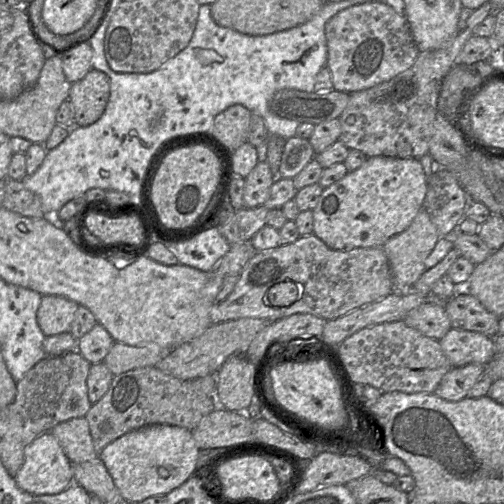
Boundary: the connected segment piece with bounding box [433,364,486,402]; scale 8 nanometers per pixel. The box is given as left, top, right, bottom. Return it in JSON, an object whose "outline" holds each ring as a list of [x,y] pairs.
{"outline":[[[469,364],[452,368],[443,376],[433,393],[439,398],[451,402],[466,398],[478,378],[485,372],[485,366]]]}

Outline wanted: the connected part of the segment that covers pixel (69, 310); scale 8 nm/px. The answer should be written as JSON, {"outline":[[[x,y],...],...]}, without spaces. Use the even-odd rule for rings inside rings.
{"outline":[[[42,295],[37,310],[37,323],[44,335],[52,336],[70,332],[79,305],[66,297]]]}

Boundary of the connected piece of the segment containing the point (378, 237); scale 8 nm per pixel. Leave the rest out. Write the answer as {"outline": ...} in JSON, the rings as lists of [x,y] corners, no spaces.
{"outline":[[[387,156],[367,158],[358,169],[324,188],[312,210],[313,234],[333,250],[382,247],[389,238],[402,233],[411,225],[423,209],[426,192],[427,177],[419,159]]]}

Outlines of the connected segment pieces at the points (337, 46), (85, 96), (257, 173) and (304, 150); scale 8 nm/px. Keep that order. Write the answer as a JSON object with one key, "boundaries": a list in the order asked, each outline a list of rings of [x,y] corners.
{"boundaries":[[[[367,1],[337,12],[326,22],[325,35],[328,51],[326,67],[331,73],[333,89],[340,92],[354,93],[389,81],[411,68],[420,53],[405,15],[398,14],[380,1]]],[[[90,69],[80,80],[71,84],[68,100],[74,111],[76,126],[96,122],[103,114],[110,96],[110,78],[102,71]]],[[[267,161],[258,162],[245,177],[244,207],[255,208],[261,206],[269,197],[270,188],[275,181]]],[[[293,136],[285,141],[278,176],[293,179],[315,157],[308,139]]]]}

